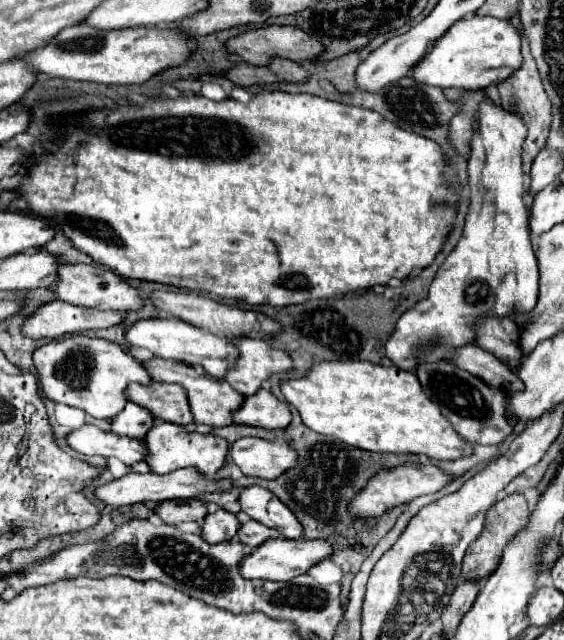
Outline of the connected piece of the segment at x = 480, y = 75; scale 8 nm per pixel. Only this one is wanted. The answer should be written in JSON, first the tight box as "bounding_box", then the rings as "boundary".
{"bounding_box":[410,16,520,88],"boundary":[[[464,16],[432,44],[424,58],[420,58],[420,62],[410,70],[410,78],[438,88],[488,88],[506,80],[520,64],[520,34],[508,20]]]}

